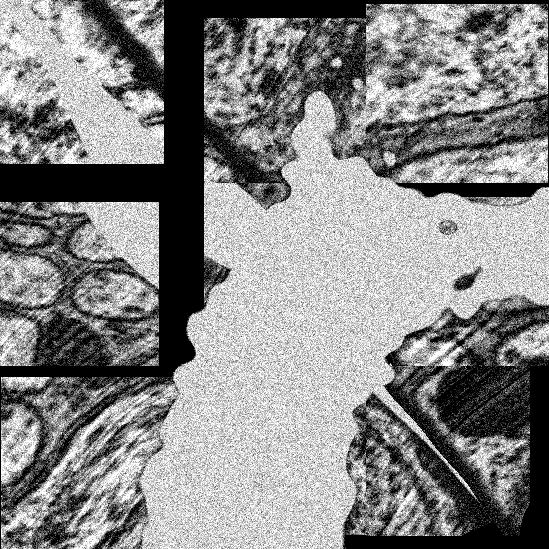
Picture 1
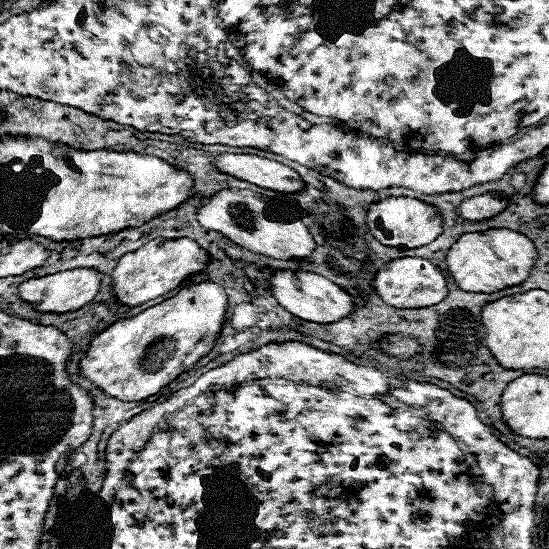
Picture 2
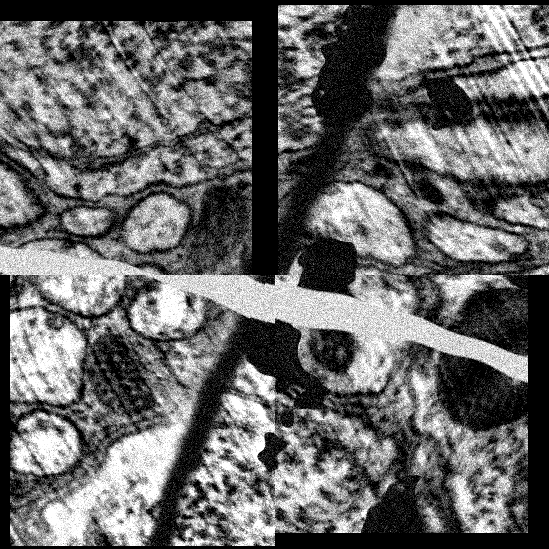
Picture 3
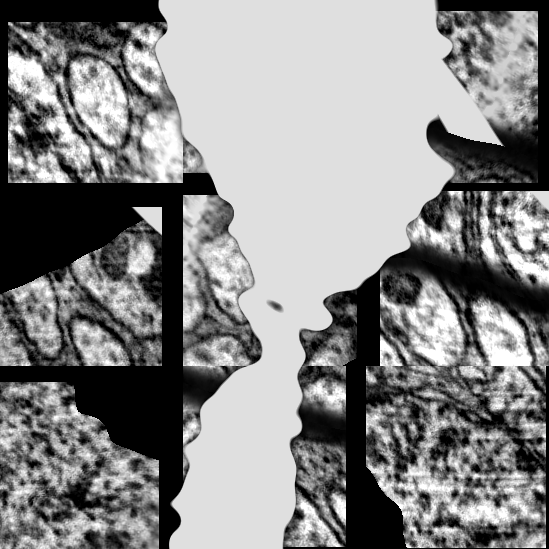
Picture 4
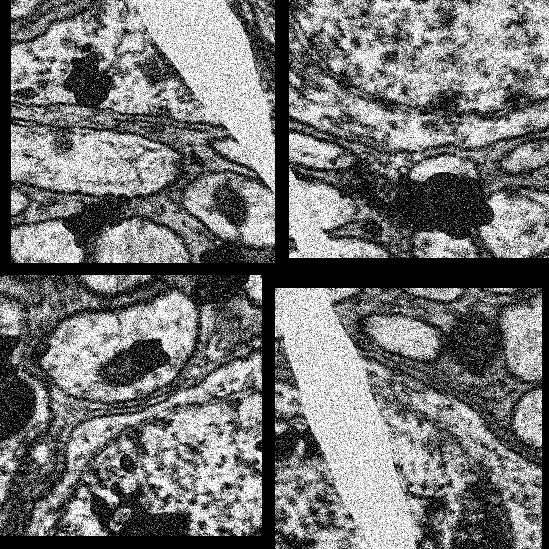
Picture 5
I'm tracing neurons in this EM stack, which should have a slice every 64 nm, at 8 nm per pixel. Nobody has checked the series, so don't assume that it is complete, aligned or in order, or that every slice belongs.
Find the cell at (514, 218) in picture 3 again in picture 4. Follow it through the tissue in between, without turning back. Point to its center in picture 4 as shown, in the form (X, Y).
(35, 299)

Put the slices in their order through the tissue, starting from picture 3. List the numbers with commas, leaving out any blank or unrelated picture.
3, 1, 2, 5, 4

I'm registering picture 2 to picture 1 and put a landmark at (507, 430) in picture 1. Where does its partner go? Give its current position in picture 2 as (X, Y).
(6, 453)

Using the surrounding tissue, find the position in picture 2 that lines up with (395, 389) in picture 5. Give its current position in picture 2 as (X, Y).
(389, 393)

